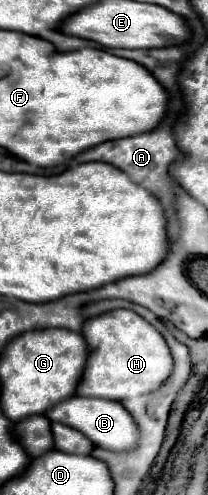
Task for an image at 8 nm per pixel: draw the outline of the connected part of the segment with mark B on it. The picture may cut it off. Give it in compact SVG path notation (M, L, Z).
M71 396L67 402L63 402L63 404L59 402L59 406L55 406L55 410L47 412L45 416L51 422L61 422L61 424L67 424L67 426L83 432L95 446L101 446L111 452L131 450L139 440L139 428L135 424L135 420L119 402L111 402L111 400L103 400L103 398Z

